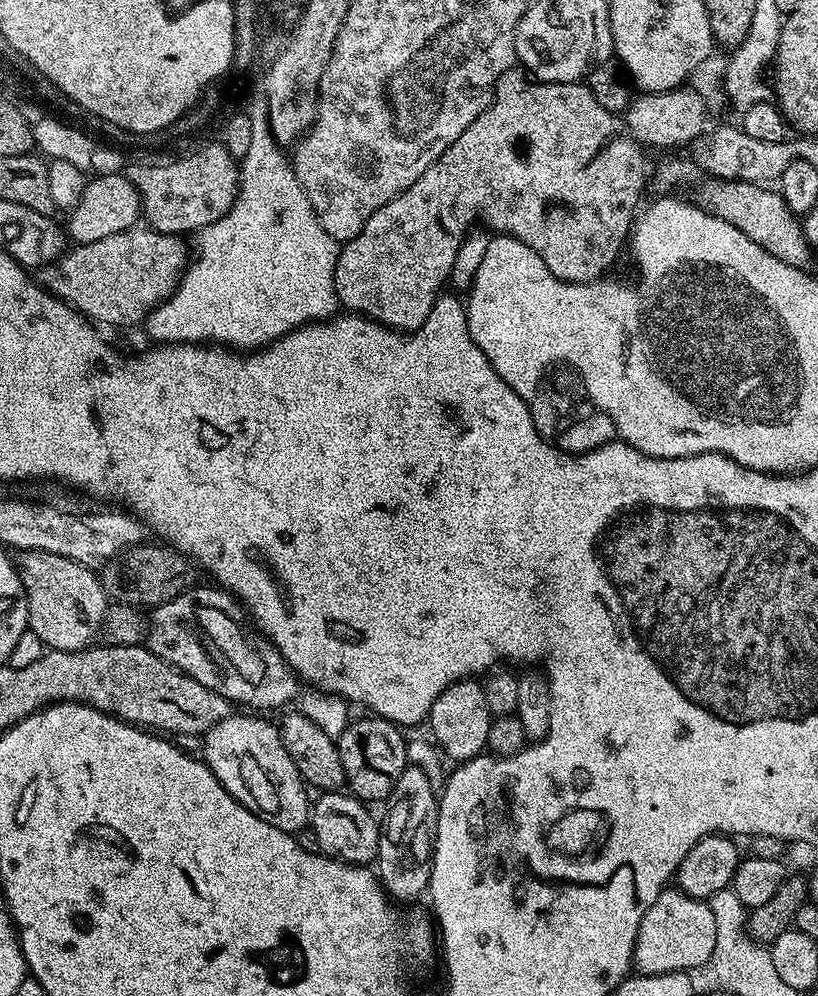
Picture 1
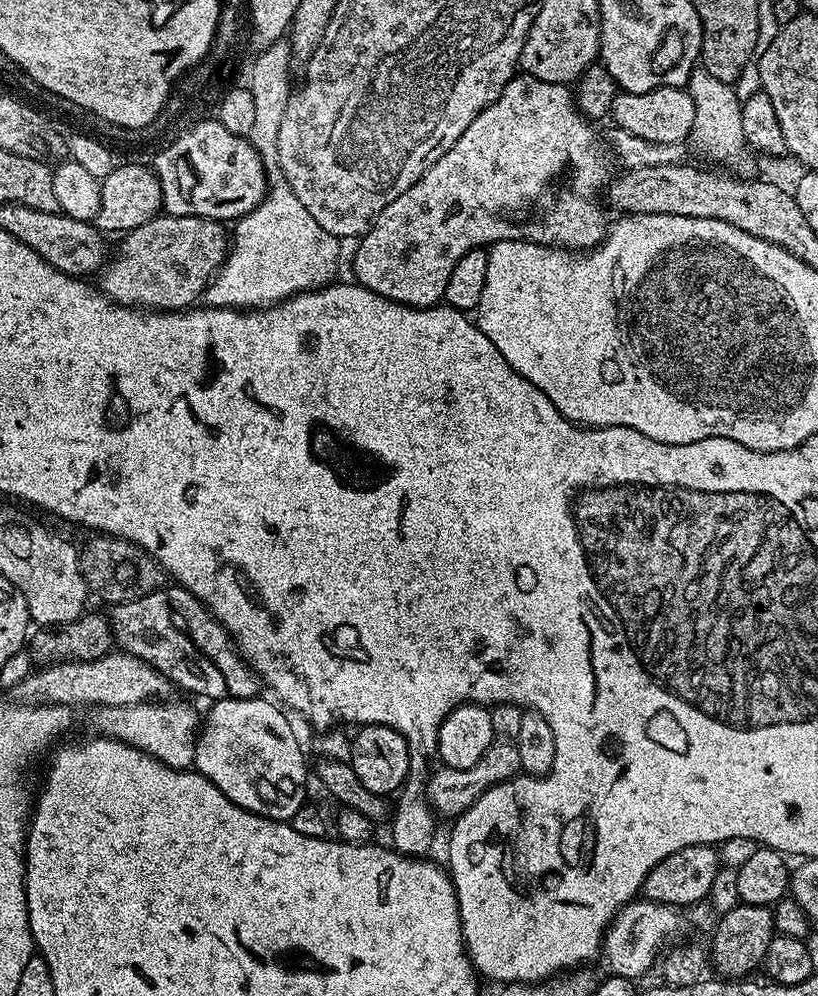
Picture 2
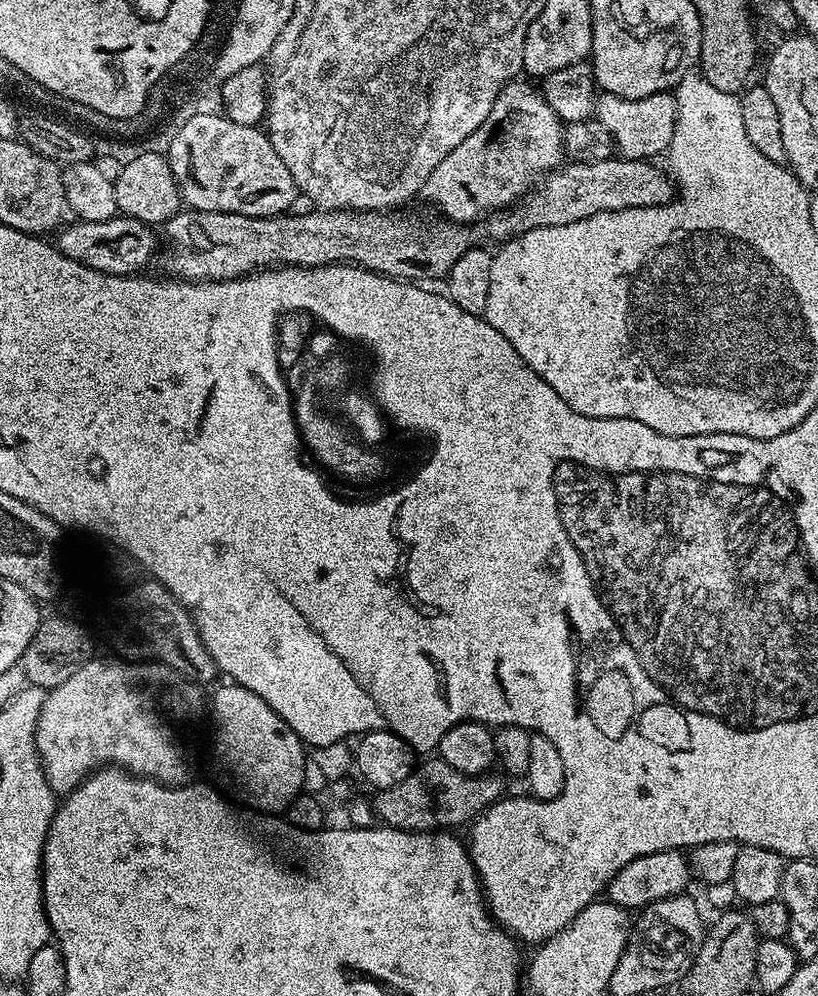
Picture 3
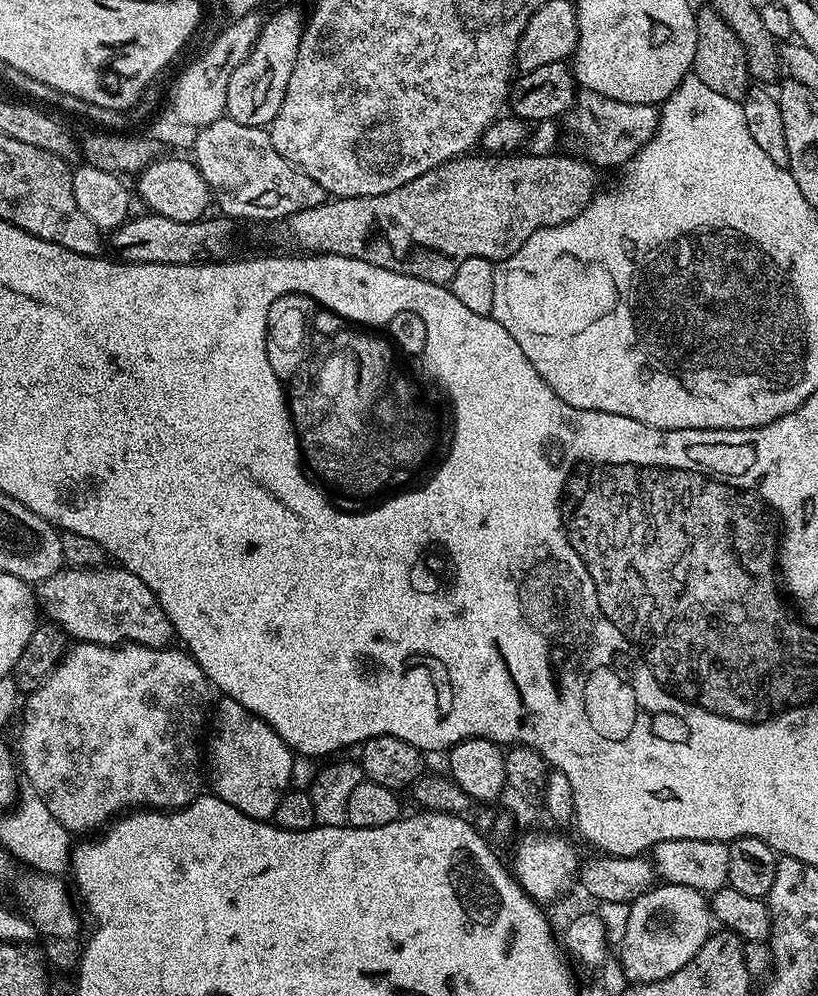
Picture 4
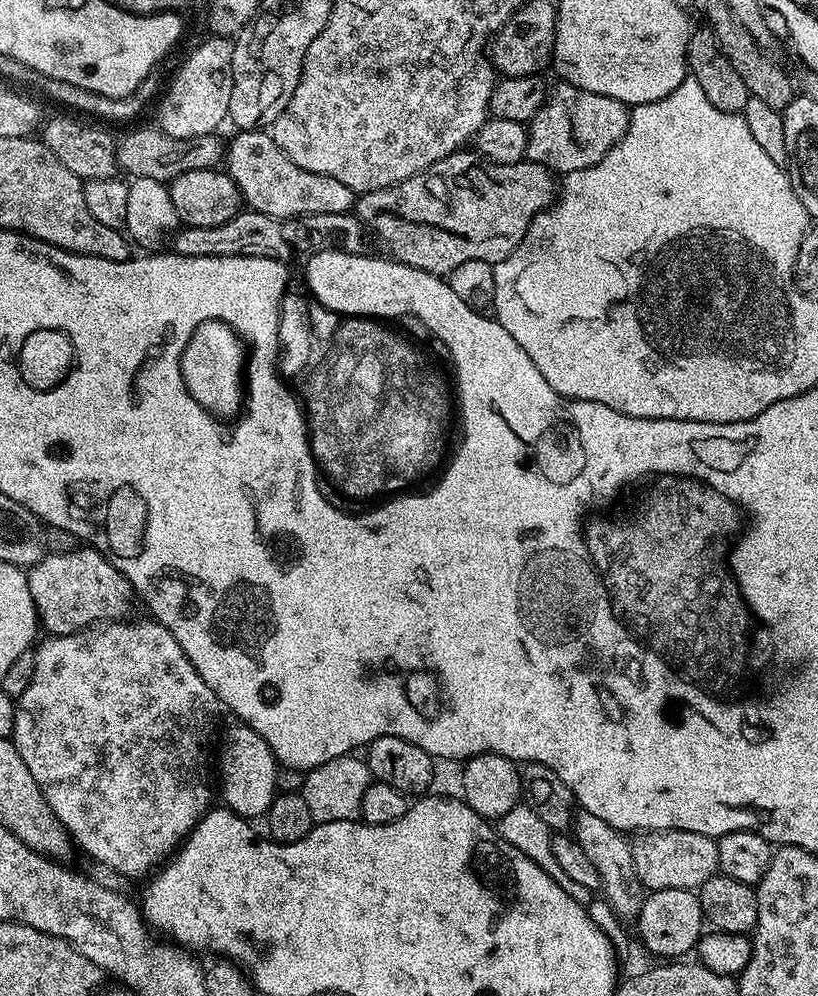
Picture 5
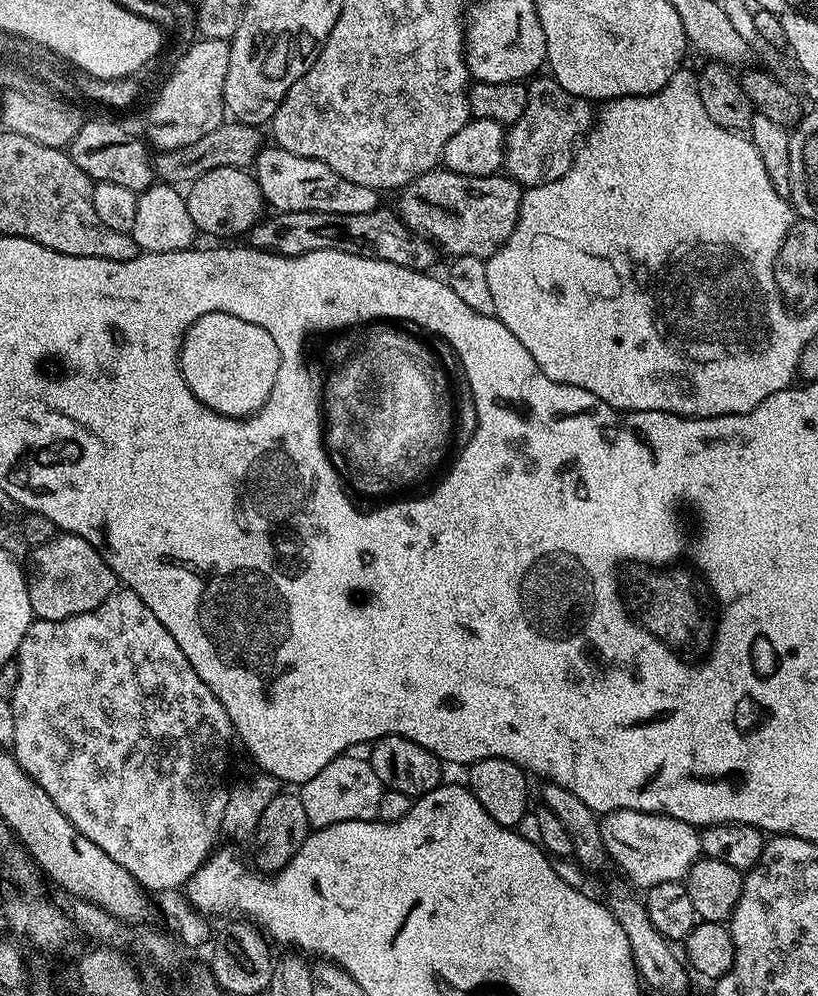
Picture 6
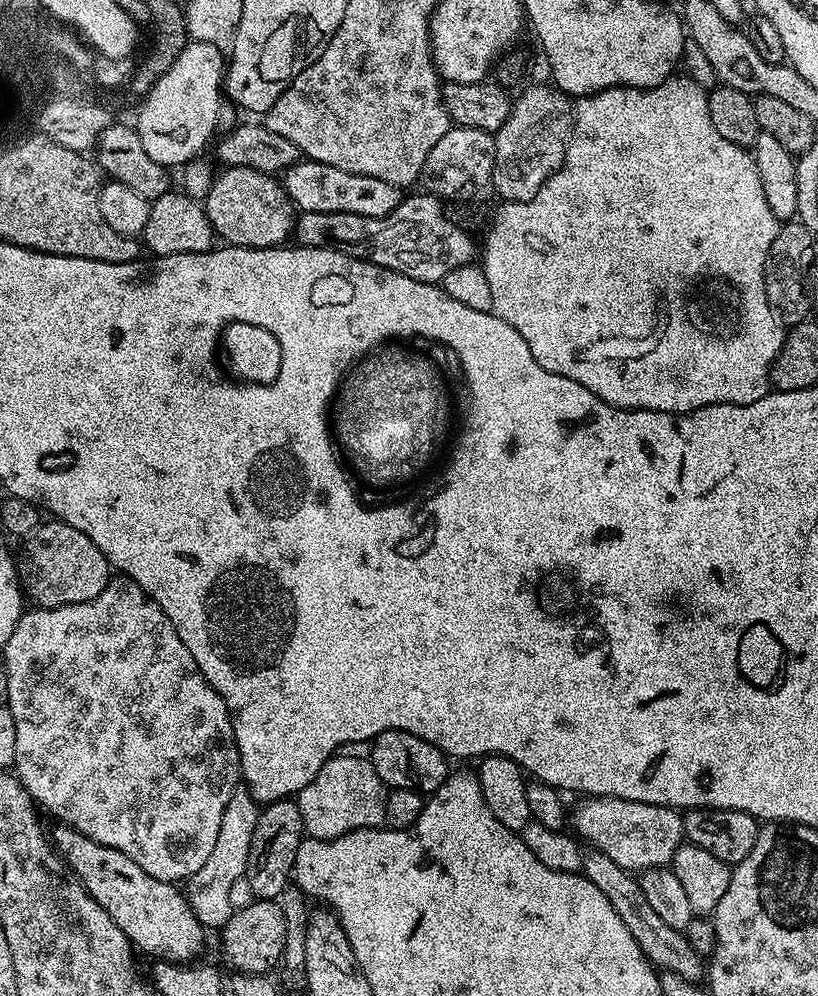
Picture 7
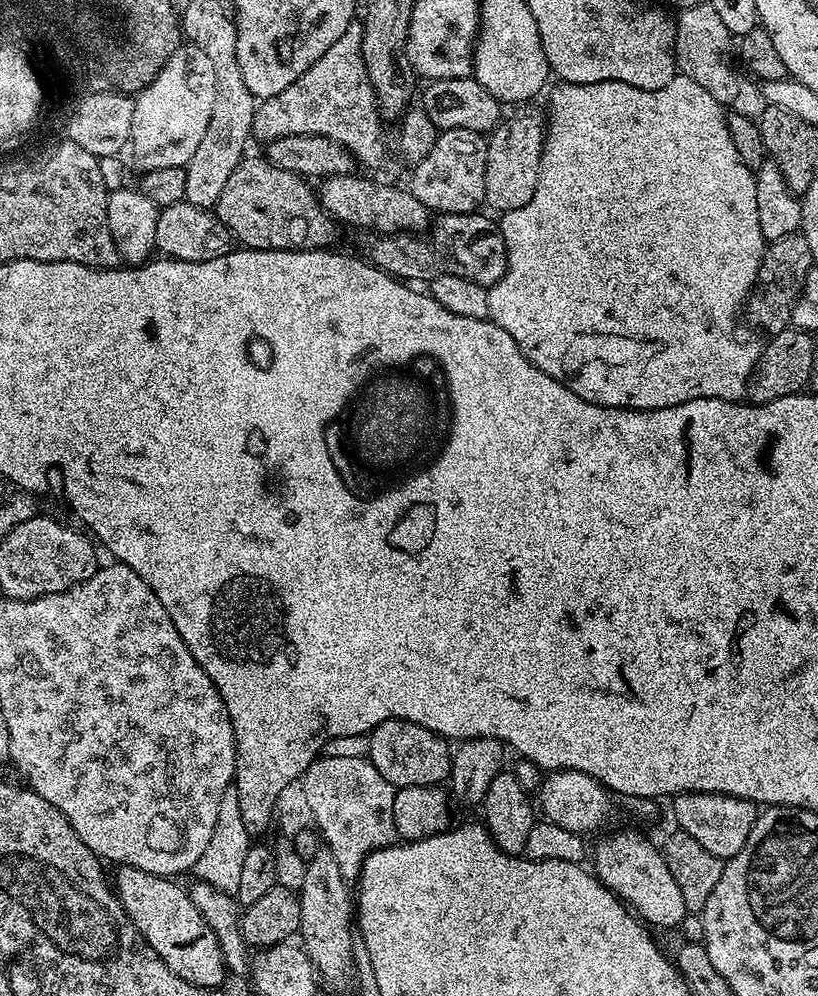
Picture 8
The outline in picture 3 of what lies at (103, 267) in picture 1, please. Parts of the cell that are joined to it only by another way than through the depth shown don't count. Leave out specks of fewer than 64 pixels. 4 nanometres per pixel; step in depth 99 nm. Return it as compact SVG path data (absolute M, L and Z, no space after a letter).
M181 210L162 226L162 256L164 252L164 268L168 271L165 273L177 280L237 280L240 276L267 269L269 266L320 268L323 264L350 264L405 282L443 281L454 262L458 262L458 258L462 258L468 248L481 243L476 226L457 224L447 218L423 220L420 216L407 216L400 212L404 210L308 211L312 212L304 212L301 216L247 216L229 212Z

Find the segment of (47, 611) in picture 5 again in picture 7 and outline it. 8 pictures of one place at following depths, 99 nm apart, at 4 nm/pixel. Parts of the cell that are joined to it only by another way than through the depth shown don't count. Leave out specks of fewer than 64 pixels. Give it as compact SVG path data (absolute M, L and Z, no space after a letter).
M57 519L51 523L41 523L23 541L24 553L18 556L18 579L23 595L27 599L29 596L37 608L70 606L98 598L110 579L110 565L102 550L98 550L82 530L74 530L74 526Z

